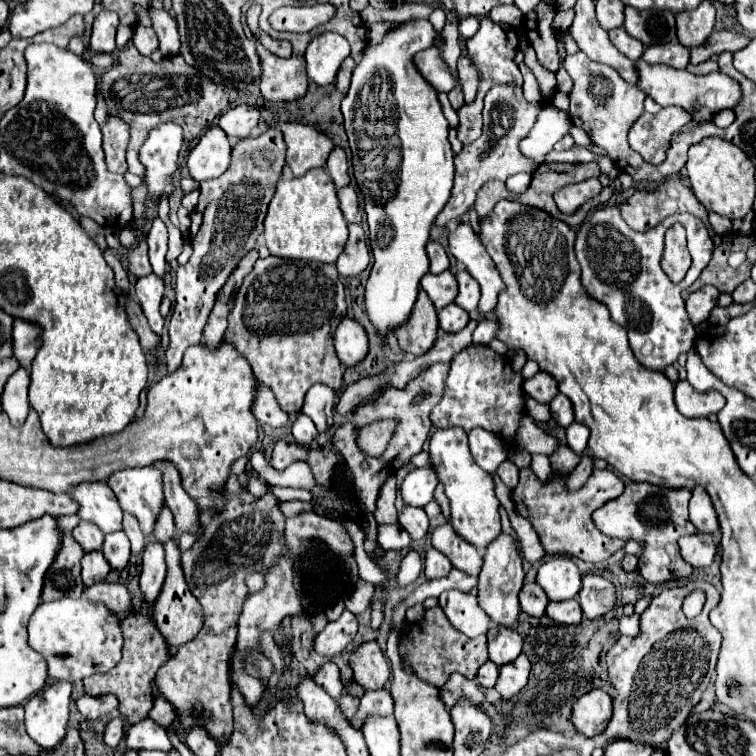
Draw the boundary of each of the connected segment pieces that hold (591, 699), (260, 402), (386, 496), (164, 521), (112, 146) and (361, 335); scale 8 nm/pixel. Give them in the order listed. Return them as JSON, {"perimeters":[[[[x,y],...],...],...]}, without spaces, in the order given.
{"perimeters":[[[[592,689],[574,703],[572,721],[578,733],[586,737],[596,737],[604,733],[610,719],[612,719],[612,697],[604,689]]],[[[258,385],[252,409],[254,409],[254,417],[262,425],[282,427],[282,425],[288,423],[288,415],[280,409],[274,393],[270,389],[266,389],[266,385]]],[[[392,475],[380,489],[380,497],[376,501],[376,511],[374,511],[376,523],[392,525],[398,521],[398,511],[394,507],[394,499],[396,499],[396,477]]],[[[168,507],[162,509],[158,521],[156,521],[156,529],[154,529],[154,535],[150,537],[152,541],[158,541],[162,545],[166,545],[168,541],[174,541],[176,539],[176,527],[174,527],[174,517],[170,513]]],[[[108,115],[106,125],[102,125],[104,133],[104,153],[106,153],[106,165],[114,173],[126,173],[126,147],[128,147],[128,125],[120,121],[118,117]]],[[[342,319],[334,333],[334,347],[344,365],[356,365],[368,355],[368,333],[354,319]]]]}

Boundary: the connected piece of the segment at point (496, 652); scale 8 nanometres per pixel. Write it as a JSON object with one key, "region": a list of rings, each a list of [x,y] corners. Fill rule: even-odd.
{"region":[[[496,627],[488,633],[488,653],[490,661],[502,667],[522,653],[522,637],[508,627]]]}

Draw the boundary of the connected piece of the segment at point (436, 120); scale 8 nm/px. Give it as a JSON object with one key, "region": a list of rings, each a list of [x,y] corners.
{"region":[[[410,19],[404,23],[398,23],[394,27],[390,27],[390,31],[382,37],[380,45],[368,45],[364,49],[364,55],[360,59],[360,63],[354,67],[352,73],[352,85],[346,93],[346,97],[342,99],[342,115],[344,115],[344,127],[346,127],[346,135],[350,141],[350,149],[352,149],[352,169],[354,169],[354,177],[358,181],[360,193],[364,195],[364,203],[366,203],[366,215],[368,215],[368,225],[370,225],[370,247],[374,253],[374,265],[372,265],[372,273],[366,285],[366,311],[370,315],[370,321],[374,323],[374,327],[380,331],[380,335],[384,335],[388,329],[404,323],[414,307],[416,295],[418,295],[418,287],[420,287],[420,279],[428,273],[428,255],[426,255],[426,241],[428,241],[428,233],[430,233],[430,225],[434,223],[436,215],[442,211],[442,207],[446,205],[446,201],[450,199],[450,191],[452,191],[452,181],[454,181],[454,153],[450,149],[450,141],[448,141],[448,121],[442,113],[442,105],[438,101],[438,91],[434,91],[428,81],[422,77],[422,73],[416,69],[414,65],[414,55],[422,49],[428,49],[432,45],[436,37],[434,27],[430,25],[428,19]]]}

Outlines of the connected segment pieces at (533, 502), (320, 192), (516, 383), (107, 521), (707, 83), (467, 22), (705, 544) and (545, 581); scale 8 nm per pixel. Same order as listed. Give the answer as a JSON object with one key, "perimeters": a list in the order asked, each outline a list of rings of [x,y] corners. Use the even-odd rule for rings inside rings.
{"perimeters":[[[[520,469],[520,481],[512,491],[512,501],[516,505],[516,511],[536,529],[546,553],[560,553],[578,557],[588,563],[598,563],[606,561],[612,553],[626,545],[624,539],[612,539],[600,533],[592,521],[592,513],[608,499],[620,497],[620,493],[624,493],[624,481],[610,469],[594,469],[588,483],[580,491],[568,491],[566,479],[562,477],[554,477],[554,481],[540,483],[532,469]]],[[[312,169],[304,177],[278,181],[276,195],[264,219],[264,239],[266,247],[276,257],[336,263],[348,241],[348,227],[340,213],[336,185],[324,169]]],[[[470,345],[452,359],[444,395],[430,411],[430,421],[438,429],[462,427],[470,431],[474,427],[482,427],[510,443],[518,431],[518,421],[524,415],[522,385],[524,377],[512,371],[512,365],[506,357],[498,355],[488,345]]],[[[82,483],[72,491],[72,497],[80,503],[78,517],[92,521],[102,533],[114,533],[122,529],[122,509],[112,489],[106,483]]],[[[638,61],[640,81],[638,87],[650,95],[662,107],[682,107],[686,113],[692,115],[694,123],[708,123],[712,121],[712,109],[734,109],[740,103],[740,85],[724,75],[724,73],[708,73],[708,75],[694,75],[688,71],[678,71],[668,65],[646,65]]],[[[464,17],[464,19],[460,19],[458,29],[460,29],[460,35],[464,39],[468,39],[468,37],[472,37],[478,31],[478,19],[476,17]]],[[[696,533],[696,535],[682,537],[680,549],[682,549],[684,561],[688,561],[692,567],[708,567],[716,555],[714,537],[708,533]]],[[[552,557],[538,569],[538,585],[548,593],[550,601],[564,601],[578,595],[582,589],[580,571],[568,557]]]]}

